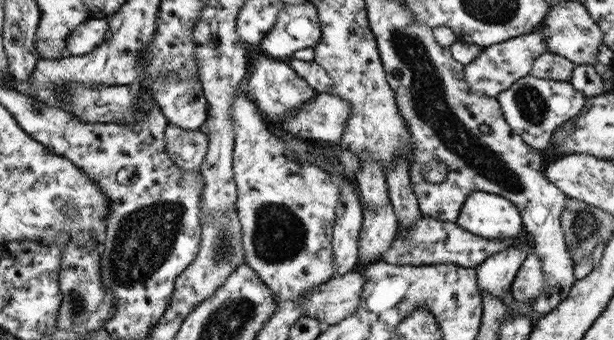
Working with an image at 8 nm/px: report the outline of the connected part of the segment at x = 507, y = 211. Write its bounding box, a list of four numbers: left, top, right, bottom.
[455,191,524,241]

